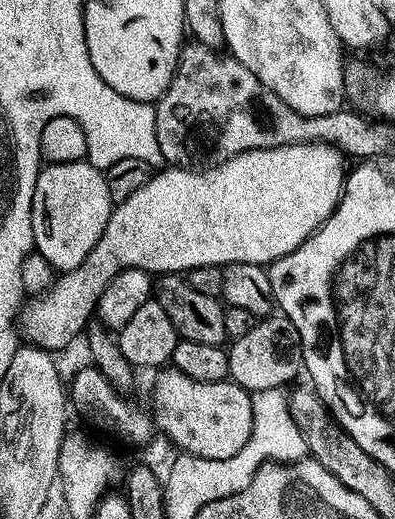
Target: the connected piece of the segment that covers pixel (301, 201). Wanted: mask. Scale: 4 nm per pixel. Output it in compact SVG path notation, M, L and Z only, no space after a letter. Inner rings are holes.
M314 142L312 144L288 144L287 146L264 148L263 150L247 150L246 152L240 152L238 156L232 156L229 160L221 161L220 164L206 167L206 172L192 172L192 167L189 166L169 166L166 167L166 172L159 173L158 171L150 177L141 189L135 190L129 198L114 207L111 218L107 222L99 242L95 242L91 254L87 254L87 258L83 258L81 265L70 272L60 273L54 279L52 286L42 296L30 299L22 307L19 313L20 335L24 339L26 336L29 339L26 341L34 348L46 348L48 352L60 353L60 348L67 347L77 335L80 337L86 331L97 312L97 302L100 300L105 287L111 282L111 278L115 278L115 274L119 274L128 268L141 268L150 274L188 274L192 268L198 268L204 264L218 266L260 264L268 266L281 256L291 254L291 250L295 250L302 244L337 209L337 203L341 201L341 193L345 191L347 179L345 162L347 162L346 154L341 152L334 144L318 144Z

